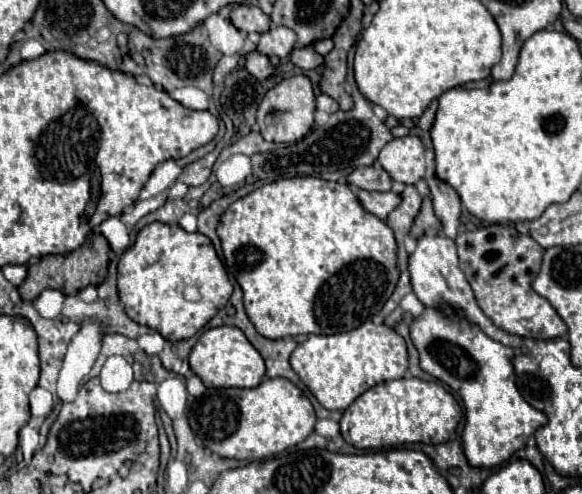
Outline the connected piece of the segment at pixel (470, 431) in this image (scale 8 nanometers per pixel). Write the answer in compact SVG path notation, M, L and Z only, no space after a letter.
M425 308L423 316L411 324L411 340L419 352L421 368L457 390L465 404L463 452L473 468L495 468L507 462L517 450L525 448L529 436L547 424L547 416L531 408L515 386L511 358L513 348L491 340L481 328L465 318L457 318L447 310L449 318L433 308Z

